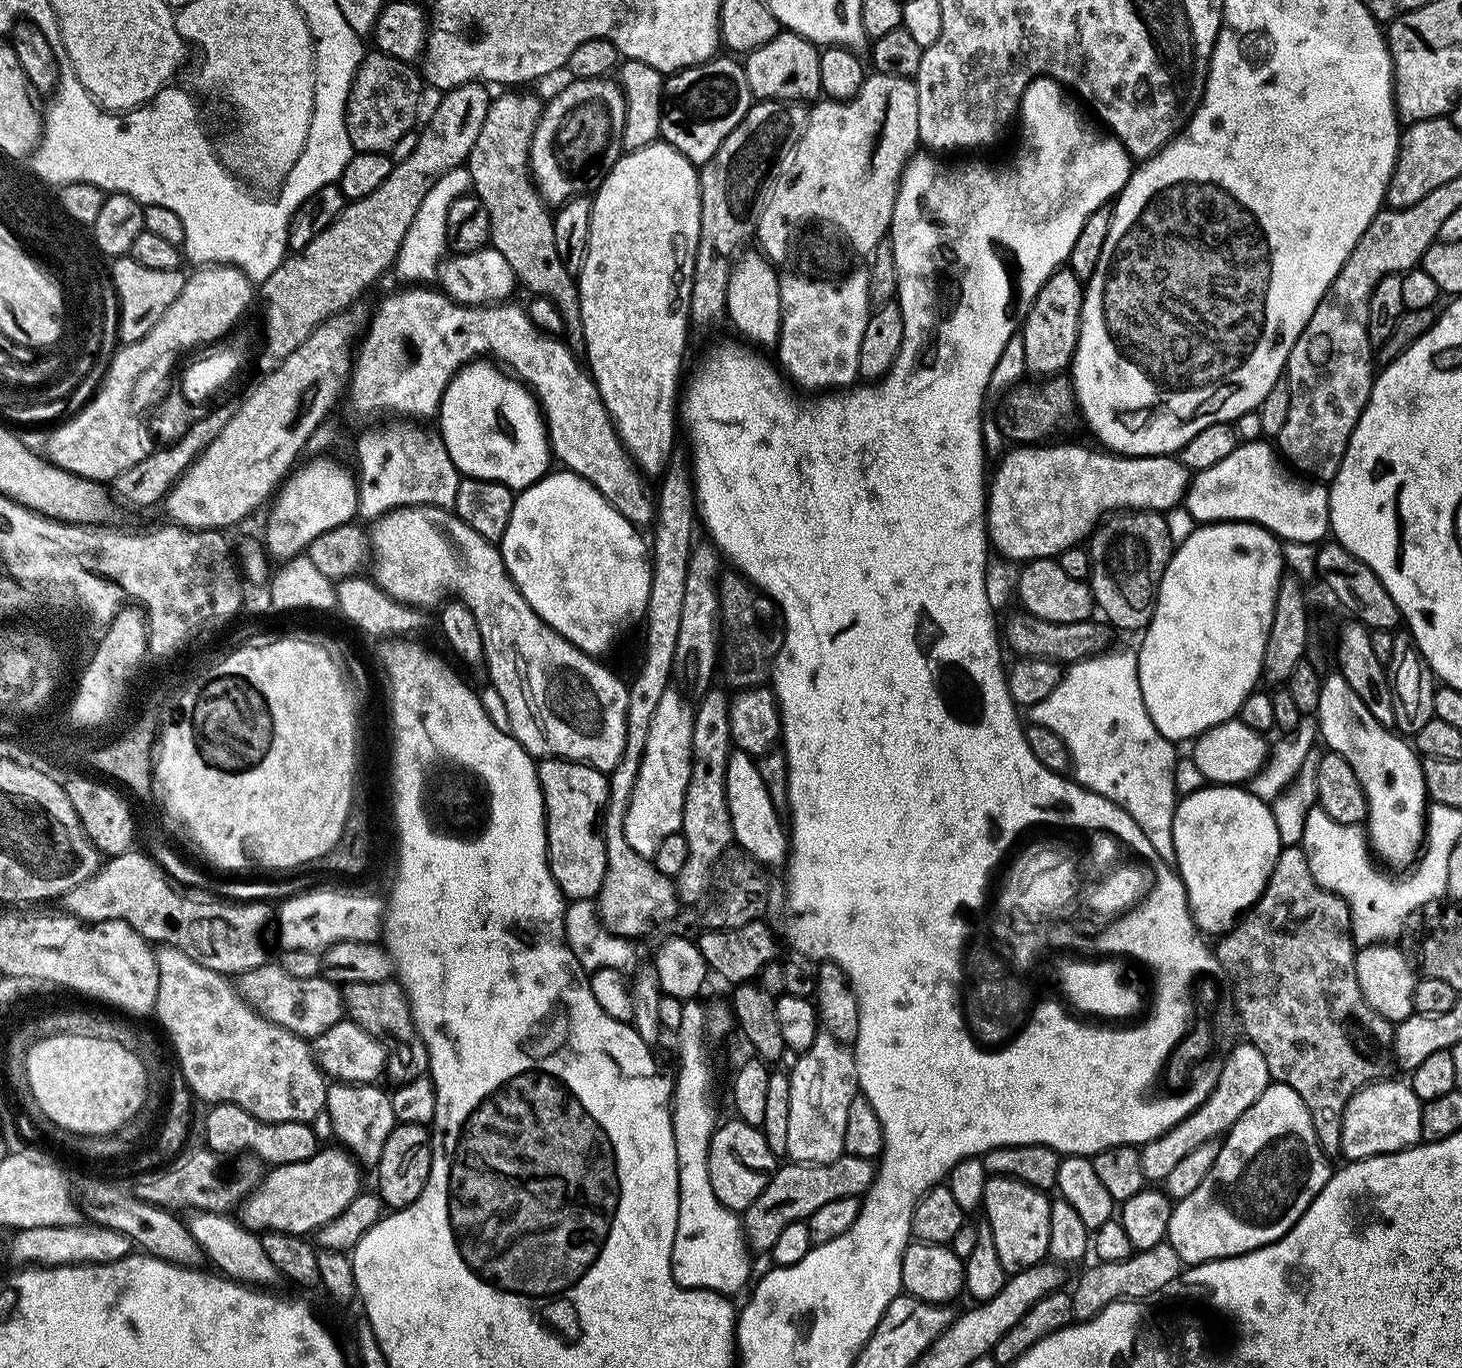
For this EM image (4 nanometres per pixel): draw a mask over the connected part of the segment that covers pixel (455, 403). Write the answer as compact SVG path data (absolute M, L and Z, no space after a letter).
M495 363L467 364L453 378L440 403L439 420L439 439L449 452L461 477L505 484L512 489L513 493L519 494L525 488L534 487L538 481L549 475L550 469L553 467L551 464L554 464L554 457L552 445L548 442L548 425L539 400L536 399L527 384L520 383L507 371L497 367Z

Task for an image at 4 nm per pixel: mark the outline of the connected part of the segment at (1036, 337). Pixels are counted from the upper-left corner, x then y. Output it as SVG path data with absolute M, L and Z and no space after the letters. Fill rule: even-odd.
M1061 270L1053 276L1052 281L1040 291L1040 296L1027 313L1022 324L1022 340L1024 336L1024 360L1028 368L1038 378L1056 378L1059 372L1067 373L1076 358L1078 342L1080 341L1080 327L1084 317L1084 297L1086 288L1082 281L1071 270Z

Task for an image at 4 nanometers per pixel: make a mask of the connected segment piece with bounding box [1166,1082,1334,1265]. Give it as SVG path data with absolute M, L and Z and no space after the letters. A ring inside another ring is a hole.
M1272 1082L1257 1101L1244 1114L1220 1146L1218 1162L1214 1162L1214 1170L1190 1194L1190 1198L1179 1201L1170 1218L1167 1243L1174 1246L1180 1256L1181 1265L1188 1260L1202 1260L1209 1264L1215 1260L1232 1260L1235 1256L1245 1256L1276 1244L1314 1206L1318 1194L1326 1190L1333 1178L1333 1161L1324 1153L1320 1139L1316 1136L1316 1127L1312 1121L1306 1102L1290 1086Z

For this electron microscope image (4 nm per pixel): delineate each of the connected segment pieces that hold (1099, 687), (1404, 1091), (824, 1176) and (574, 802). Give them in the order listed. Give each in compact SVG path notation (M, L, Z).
M1135 651L1107 652L1071 665L1054 694L1031 709L1030 716L1042 727L1049 728L1058 739L1064 740L1072 768L1076 771L1075 783L1080 787L1097 792L1107 800L1115 800L1137 818L1143 817L1144 808L1175 809L1178 804L1174 779L1177 745L1161 734L1146 710L1140 685L1140 657Z
M1377 1082L1360 1089L1346 1106L1342 1126L1340 1151L1348 1162L1371 1160L1373 1156L1390 1156L1417 1147L1423 1141L1423 1114L1425 1105L1407 1083Z
M843 1155L830 1165L786 1163L776 1175L772 1177L770 1186L750 1206L748 1212L743 1213L742 1223L744 1234L750 1245L751 1251L771 1253L787 1227L803 1224L822 1206L830 1206L830 1202L838 1202L841 1198L861 1198L868 1195L872 1185L876 1183L877 1169L873 1161L863 1160L857 1156Z
M567 758L548 759L552 760L541 759L538 764L540 786L544 791L544 810L548 821L548 863L552 866L556 885L569 901L595 901L608 877L606 842L600 827L608 806L610 780L605 773L592 768L589 764Z

